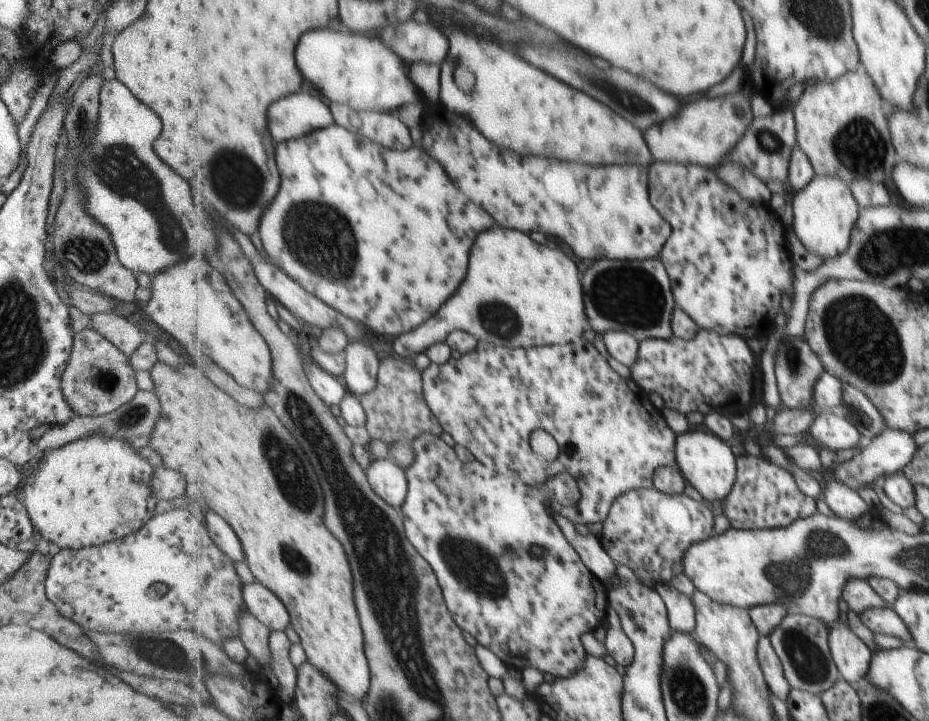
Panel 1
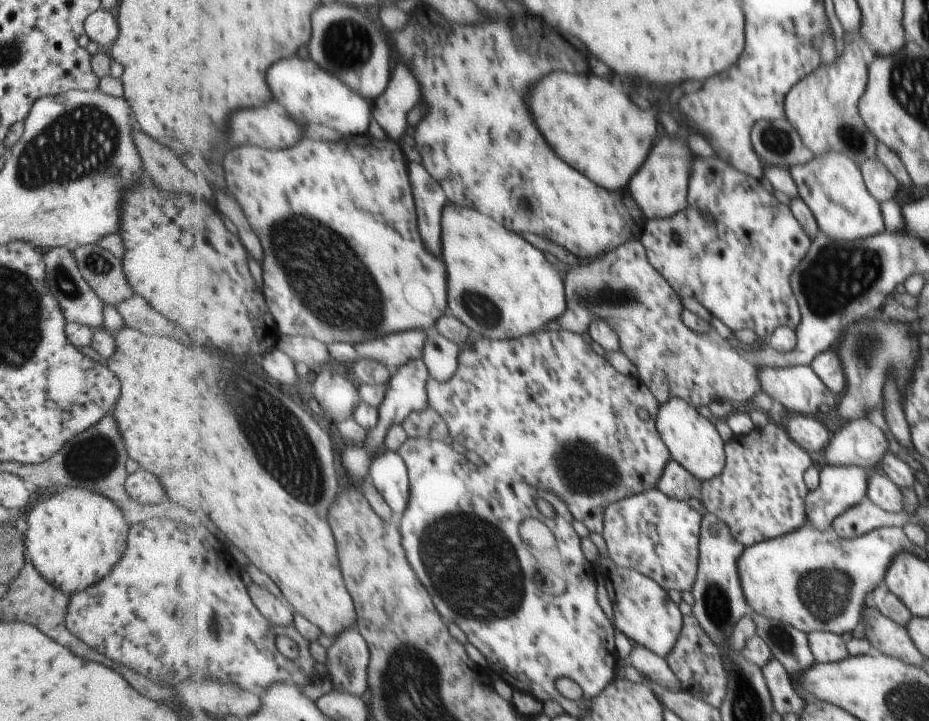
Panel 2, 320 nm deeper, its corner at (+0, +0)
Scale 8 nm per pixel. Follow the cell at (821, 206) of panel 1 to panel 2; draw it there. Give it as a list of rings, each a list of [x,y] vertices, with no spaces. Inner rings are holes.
[[[837,152],[816,157],[807,164],[790,168],[801,198],[813,211],[821,232],[838,241],[861,241],[885,232],[879,205],[870,194],[853,159]]]

